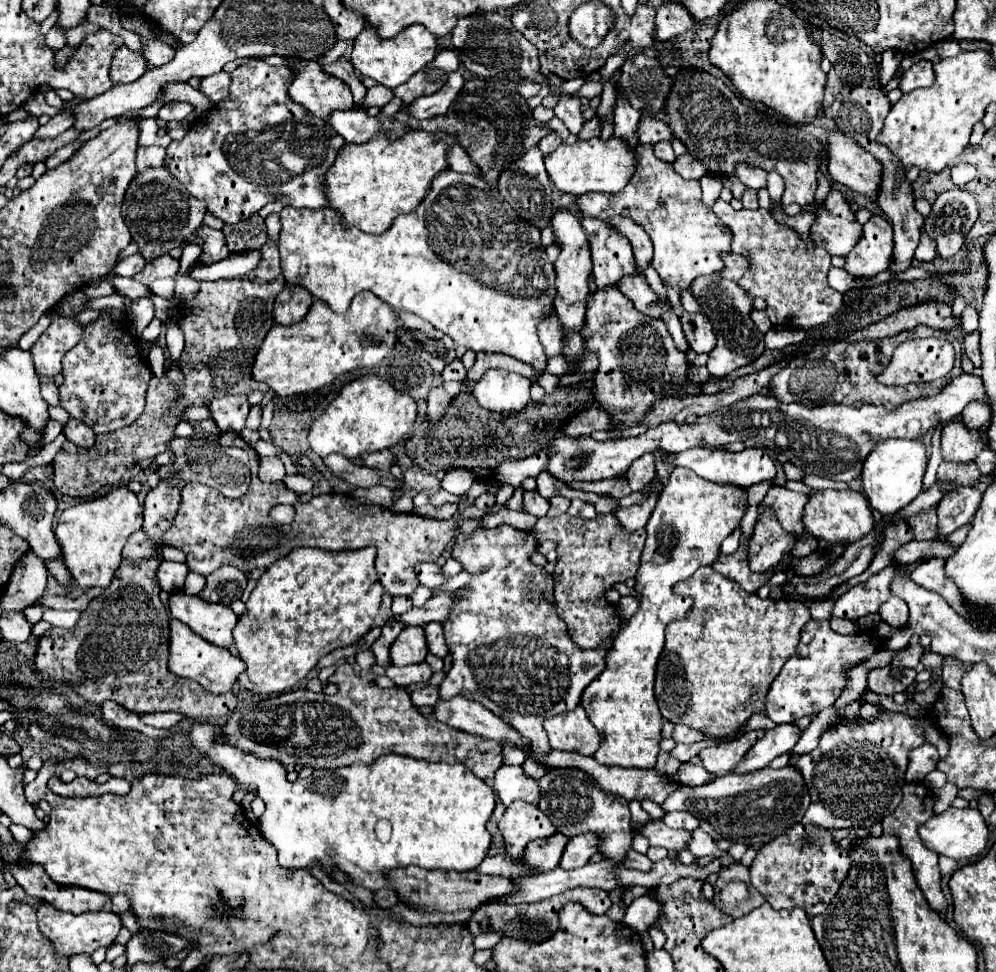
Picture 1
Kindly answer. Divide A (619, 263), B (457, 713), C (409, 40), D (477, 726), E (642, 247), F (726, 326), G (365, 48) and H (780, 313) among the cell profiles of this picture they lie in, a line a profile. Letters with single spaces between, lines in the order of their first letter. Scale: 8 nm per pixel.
A
B D
C G
E
F
H

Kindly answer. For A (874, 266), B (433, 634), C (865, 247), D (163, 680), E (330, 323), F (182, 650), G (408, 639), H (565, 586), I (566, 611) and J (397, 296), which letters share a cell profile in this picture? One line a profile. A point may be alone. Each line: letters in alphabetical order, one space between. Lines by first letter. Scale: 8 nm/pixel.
A C
B
D
E
F
G
H I
J

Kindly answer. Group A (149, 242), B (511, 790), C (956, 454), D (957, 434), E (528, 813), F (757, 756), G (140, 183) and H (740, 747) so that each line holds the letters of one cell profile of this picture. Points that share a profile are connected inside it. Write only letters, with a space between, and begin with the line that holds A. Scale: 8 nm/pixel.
A G
B
C D
E
F
H

